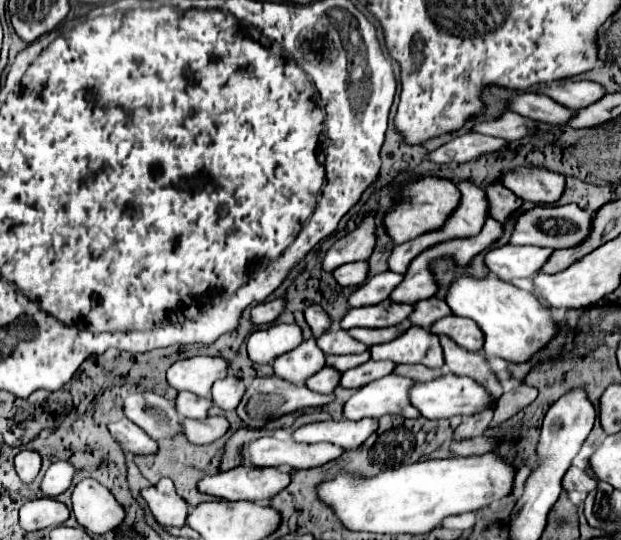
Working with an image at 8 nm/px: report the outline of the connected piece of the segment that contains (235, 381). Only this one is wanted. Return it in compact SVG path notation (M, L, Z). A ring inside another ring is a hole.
M228 375L228 377L224 377L224 379L220 379L220 381L216 381L212 385L214 405L218 405L224 411L236 409L238 403L240 403L240 399L242 399L242 395L244 395L244 391L246 391L244 383L238 377Z

